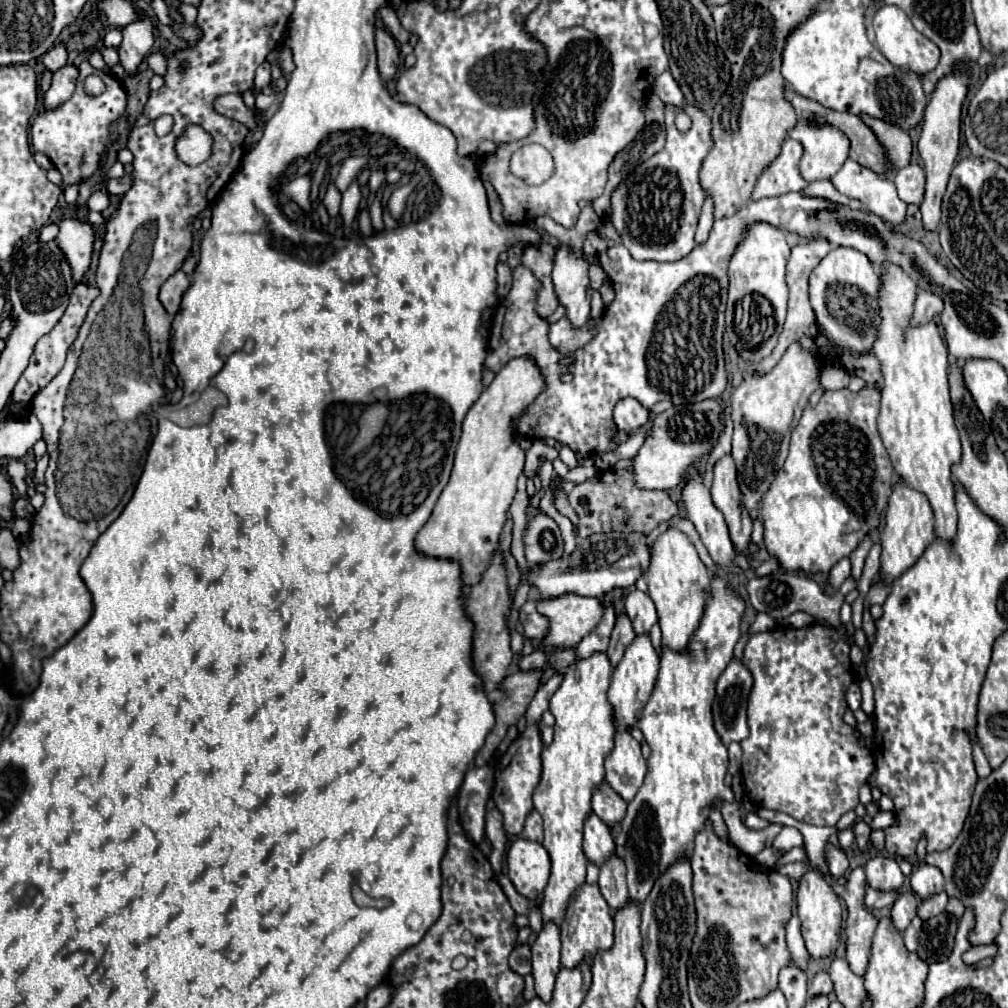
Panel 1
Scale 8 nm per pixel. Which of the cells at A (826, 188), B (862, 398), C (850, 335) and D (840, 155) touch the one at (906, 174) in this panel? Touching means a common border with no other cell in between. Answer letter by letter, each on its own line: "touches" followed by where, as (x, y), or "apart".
A: apart
B: apart
C: apart
D: apart

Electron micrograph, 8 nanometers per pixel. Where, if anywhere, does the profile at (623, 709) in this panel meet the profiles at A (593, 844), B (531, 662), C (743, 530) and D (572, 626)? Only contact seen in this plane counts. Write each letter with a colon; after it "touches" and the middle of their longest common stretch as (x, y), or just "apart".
A: apart
B: apart
C: apart
D: apart

